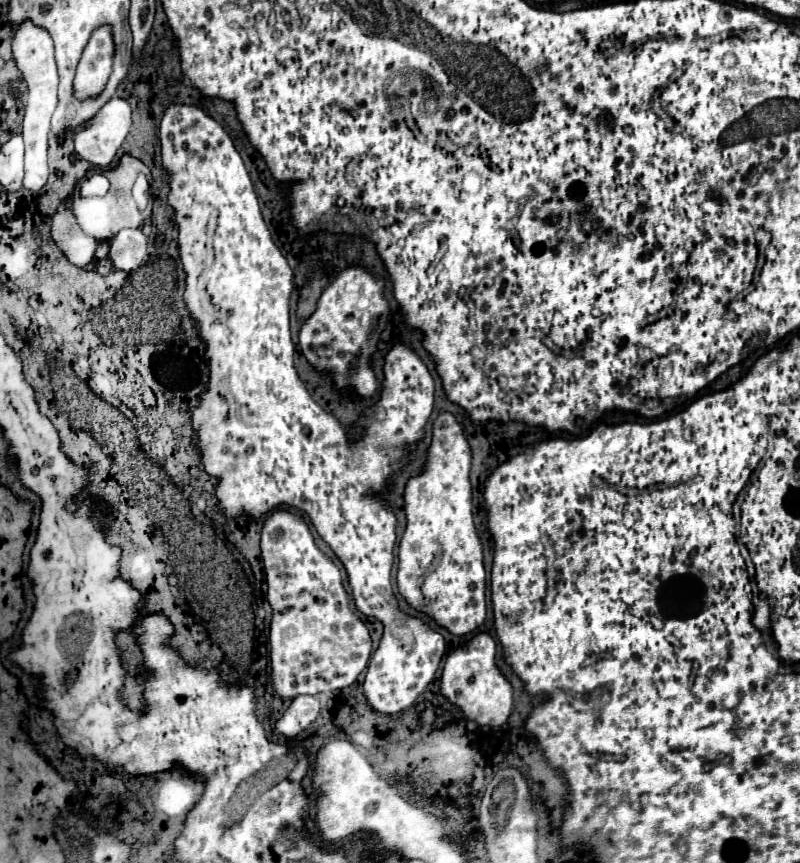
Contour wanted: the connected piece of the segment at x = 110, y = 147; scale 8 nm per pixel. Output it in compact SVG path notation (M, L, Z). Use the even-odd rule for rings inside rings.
M112 98L94 118L94 122L76 134L76 152L100 166L108 168L114 162L118 148L132 126L132 108L128 98Z

